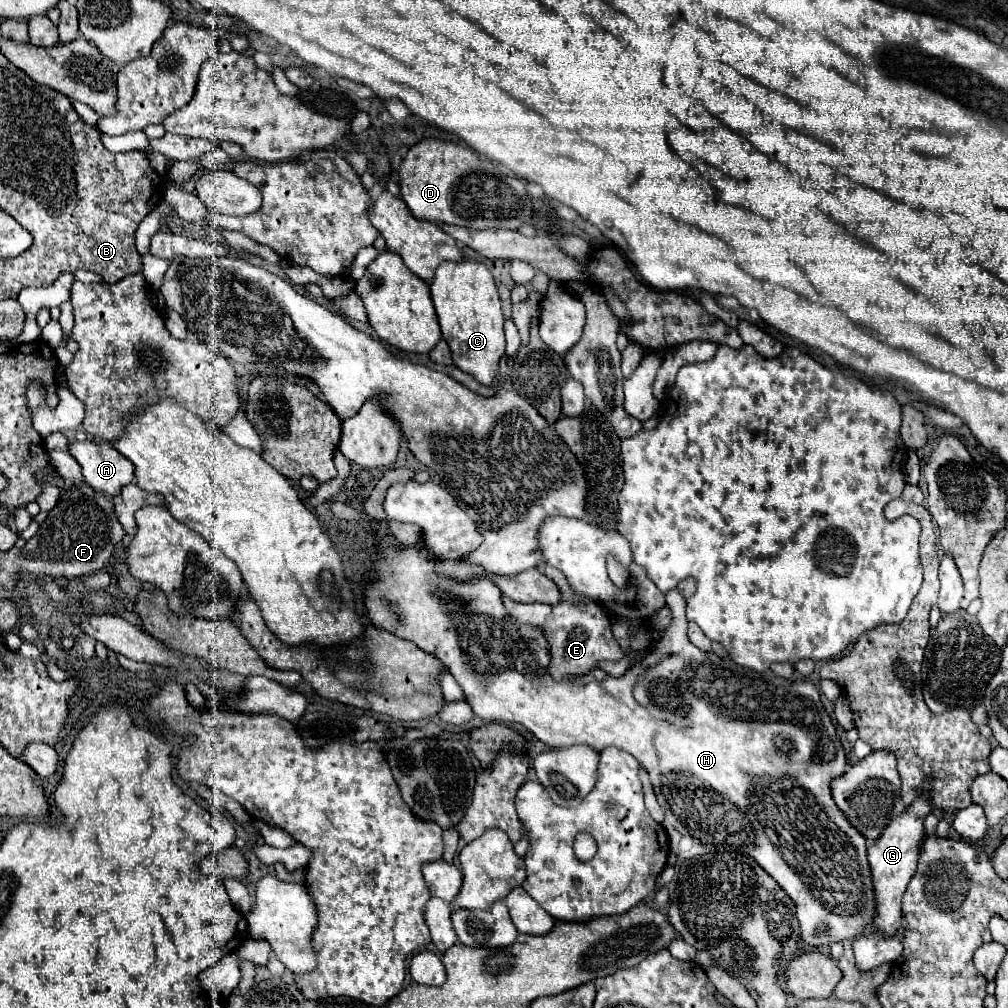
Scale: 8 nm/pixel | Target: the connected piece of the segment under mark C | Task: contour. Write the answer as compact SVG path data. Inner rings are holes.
M445 261L437 267L435 279L429 283L431 299L439 315L443 339L447 341L453 365L473 375L481 385L491 385L499 373L499 361L505 355L503 313L491 271L475 261Z

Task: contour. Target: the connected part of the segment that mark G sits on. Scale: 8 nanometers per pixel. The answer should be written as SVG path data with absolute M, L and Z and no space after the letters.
M921 795L913 801L913 805L895 817L881 833L877 841L873 841L867 847L867 859L869 869L873 877L873 891L875 891L875 919L867 927L871 933L881 933L885 937L893 937L903 927L903 913L901 913L901 897L907 889L909 879L913 877L913 871L917 869L917 855L919 855L919 841L923 841L923 819L931 813L931 803L927 795Z

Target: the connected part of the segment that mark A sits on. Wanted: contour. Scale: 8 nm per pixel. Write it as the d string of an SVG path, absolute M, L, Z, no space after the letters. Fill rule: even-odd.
M75 441L69 451L83 467L85 483L107 497L115 497L123 485L133 481L133 465L111 443Z

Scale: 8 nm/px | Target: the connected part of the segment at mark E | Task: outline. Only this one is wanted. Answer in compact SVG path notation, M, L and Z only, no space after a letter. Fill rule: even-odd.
M543 567L543 573L549 575L549 579L553 579L553 583L559 589L565 589L565 593L561 593L561 599L557 605L545 605L545 603L517 603L513 599L509 599L507 595L503 595L503 605L507 607L507 611L523 623L535 625L539 627L549 643L551 643L551 667L549 673L557 679L557 681L575 681L577 675L587 673L589 669L597 667L599 661L609 659L609 661L617 661L625 655L625 651L621 649L621 645L615 641L613 633L611 633L611 619L607 617L607 613L597 605L597 603L589 603L583 611L577 609L575 601L573 601L573 591L569 591L567 583L563 581L565 577L555 569L555 567Z

